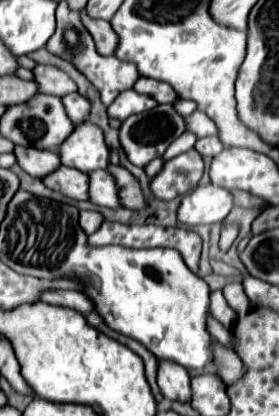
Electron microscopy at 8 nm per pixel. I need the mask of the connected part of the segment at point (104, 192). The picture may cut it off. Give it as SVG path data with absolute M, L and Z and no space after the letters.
M97 171L89 173L89 201L107 209L121 209L119 201L119 187L115 177L109 171Z

